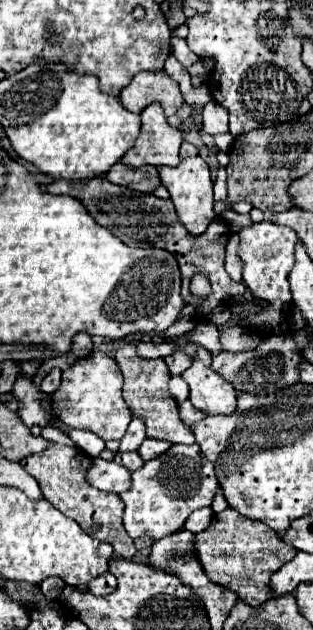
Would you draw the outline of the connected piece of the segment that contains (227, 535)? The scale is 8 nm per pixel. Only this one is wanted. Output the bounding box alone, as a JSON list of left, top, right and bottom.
[195,507,297,607]

